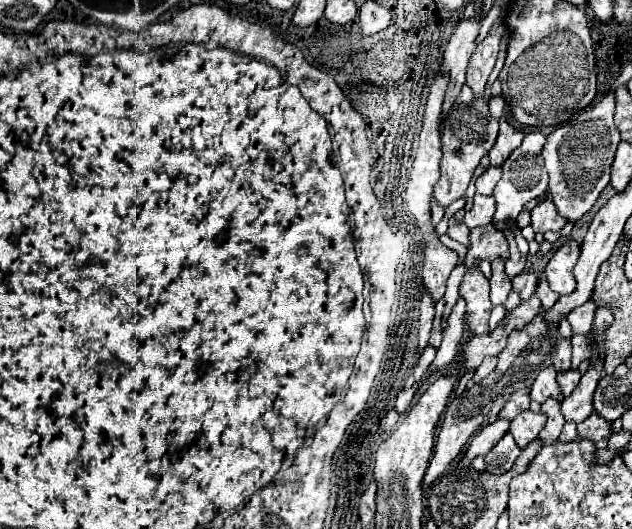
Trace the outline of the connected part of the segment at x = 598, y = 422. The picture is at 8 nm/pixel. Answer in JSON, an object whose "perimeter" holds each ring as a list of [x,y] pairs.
{"perimeter":[[[594,412],[590,418],[586,418],[584,422],[578,424],[578,434],[580,434],[580,438],[598,442],[602,438],[610,438],[612,436],[612,424],[606,422],[602,416],[598,416]]]}

